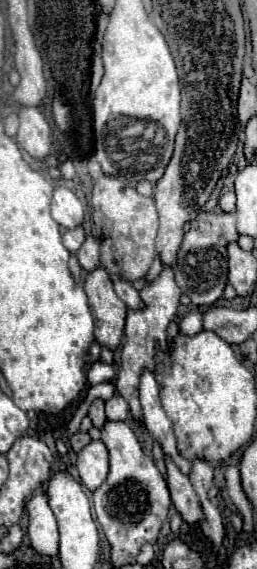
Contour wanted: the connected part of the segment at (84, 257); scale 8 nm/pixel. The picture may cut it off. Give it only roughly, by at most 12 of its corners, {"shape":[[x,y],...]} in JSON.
{"shape":[[87,236],[77,252],[79,264],[91,272],[99,266],[99,240]]}

